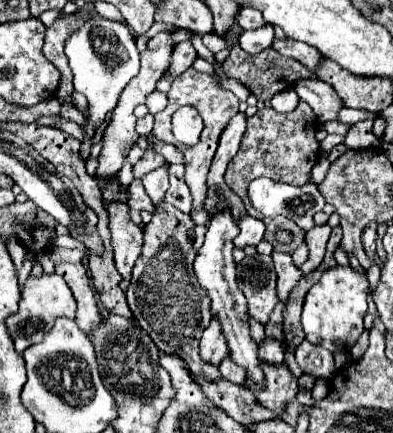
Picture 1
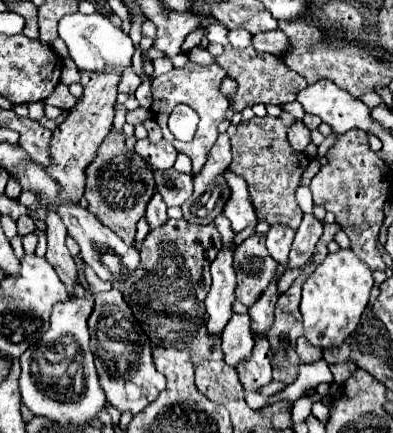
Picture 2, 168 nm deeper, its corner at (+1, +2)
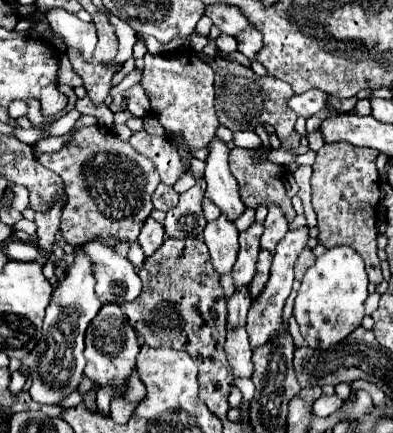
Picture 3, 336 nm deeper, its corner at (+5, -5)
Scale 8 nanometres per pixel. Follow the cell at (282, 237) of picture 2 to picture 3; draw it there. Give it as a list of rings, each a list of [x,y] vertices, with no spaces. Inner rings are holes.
[[[269,205],[267,207],[269,213],[265,217],[265,231],[261,235],[261,247],[269,249],[269,251],[275,251],[275,245],[281,241],[281,237],[289,231],[287,229],[287,219],[285,219],[285,213],[281,213],[281,207],[277,205]]]

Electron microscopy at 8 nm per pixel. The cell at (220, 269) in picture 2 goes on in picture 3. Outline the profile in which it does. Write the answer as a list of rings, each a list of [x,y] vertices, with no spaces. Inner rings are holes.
[[[219,215],[219,219],[215,221],[209,221],[205,231],[205,243],[209,247],[209,253],[211,253],[211,261],[213,261],[213,267],[219,275],[231,271],[235,259],[237,259],[237,227],[233,221],[229,221],[225,215]]]

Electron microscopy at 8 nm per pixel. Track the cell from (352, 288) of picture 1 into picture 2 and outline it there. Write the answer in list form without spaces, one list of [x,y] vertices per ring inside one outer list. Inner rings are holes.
[[[339,250],[327,254],[327,258],[317,266],[303,286],[301,314],[303,314],[303,336],[319,348],[341,346],[345,338],[357,328],[361,314],[369,302],[369,292],[373,288],[373,276],[365,262],[361,262],[351,250]]]

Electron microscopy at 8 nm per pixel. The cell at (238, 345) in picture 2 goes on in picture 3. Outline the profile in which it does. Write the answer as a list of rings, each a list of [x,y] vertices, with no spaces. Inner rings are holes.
[[[245,287],[245,291],[235,291],[229,299],[227,299],[227,323],[229,327],[235,327],[235,325],[245,325],[245,319],[247,319],[247,309],[251,305],[251,299],[249,299],[249,289]]]

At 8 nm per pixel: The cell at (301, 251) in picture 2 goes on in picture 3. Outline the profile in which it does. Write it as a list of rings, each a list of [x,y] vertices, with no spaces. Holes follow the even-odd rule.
[[[307,227],[297,229],[297,231],[289,231],[281,243],[277,243],[275,253],[273,253],[273,265],[271,265],[271,275],[269,281],[265,283],[265,289],[261,291],[261,295],[257,295],[257,299],[253,299],[249,313],[247,313],[247,335],[251,341],[251,347],[257,349],[261,345],[265,345],[269,339],[273,339],[275,335],[287,333],[287,327],[283,325],[283,305],[291,293],[291,285],[293,285],[293,265],[297,261],[297,255],[305,249],[305,241],[309,239],[307,235]]]

